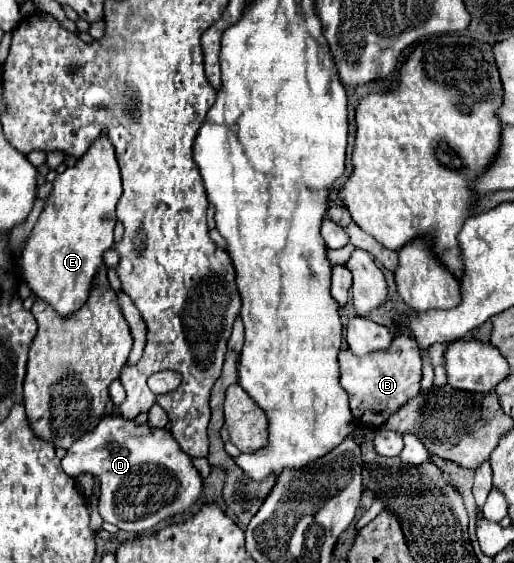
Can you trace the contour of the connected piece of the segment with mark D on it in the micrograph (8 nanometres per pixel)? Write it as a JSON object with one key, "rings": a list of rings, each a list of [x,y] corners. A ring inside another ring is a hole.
{"rings":[[[122,416],[102,418],[92,432],[76,440],[62,458],[62,468],[72,478],[82,472],[98,478],[102,484],[98,504],[102,520],[136,534],[148,532],[168,518],[186,514],[204,490],[200,472],[194,468],[192,458],[176,444],[170,430],[134,424]]]}

